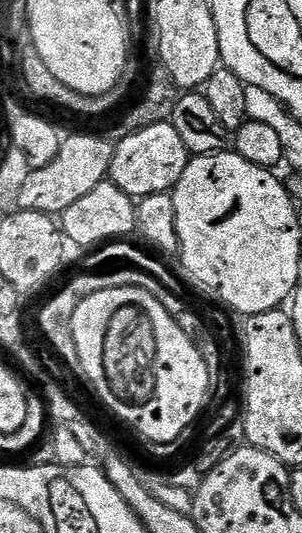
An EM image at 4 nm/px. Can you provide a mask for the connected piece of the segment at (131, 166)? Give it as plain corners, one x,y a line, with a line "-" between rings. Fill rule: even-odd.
172,122
147,125
147,129
139,129
139,133
116,140
108,178
134,201
140,201
147,195
172,192
183,177
183,169
187,169
190,158
187,145
183,145
183,137
179,137

